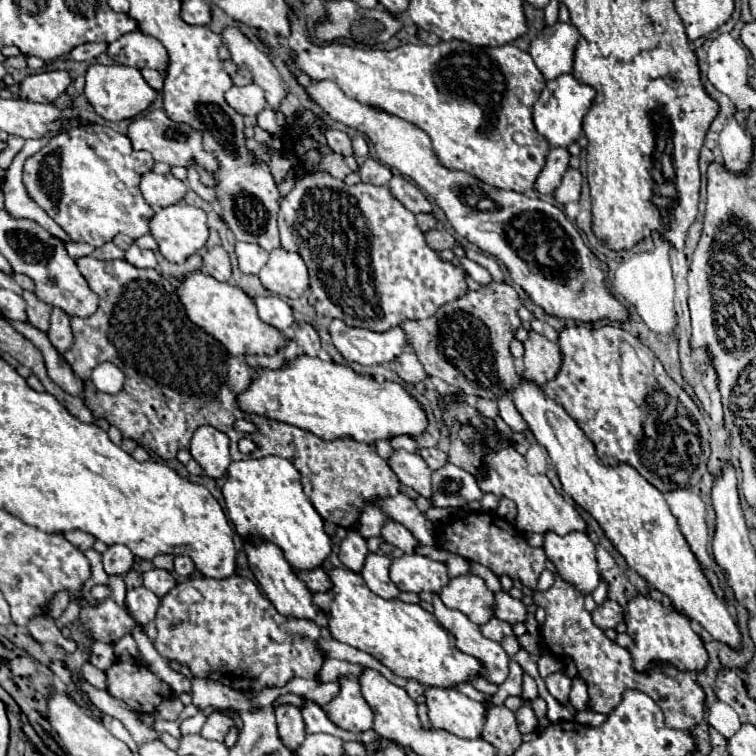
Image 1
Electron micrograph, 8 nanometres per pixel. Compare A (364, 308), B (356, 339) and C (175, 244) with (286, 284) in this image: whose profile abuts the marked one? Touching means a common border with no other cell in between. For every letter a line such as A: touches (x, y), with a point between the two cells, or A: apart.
A: touches (301, 259)
B: apart
C: apart

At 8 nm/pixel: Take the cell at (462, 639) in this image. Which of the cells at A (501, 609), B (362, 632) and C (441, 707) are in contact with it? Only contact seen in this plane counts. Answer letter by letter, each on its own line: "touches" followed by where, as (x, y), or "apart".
A: apart
B: touches (455, 642)
C: apart

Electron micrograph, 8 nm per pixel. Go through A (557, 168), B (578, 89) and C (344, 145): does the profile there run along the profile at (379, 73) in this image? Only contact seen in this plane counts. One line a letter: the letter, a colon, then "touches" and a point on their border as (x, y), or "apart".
A: touches (541, 168)
B: touches (532, 117)
C: apart

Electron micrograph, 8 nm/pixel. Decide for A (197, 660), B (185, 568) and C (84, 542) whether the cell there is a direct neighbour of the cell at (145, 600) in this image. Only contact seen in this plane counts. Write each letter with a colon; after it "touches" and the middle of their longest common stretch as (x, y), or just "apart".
A: touches (157, 609)
B: apart
C: apart

